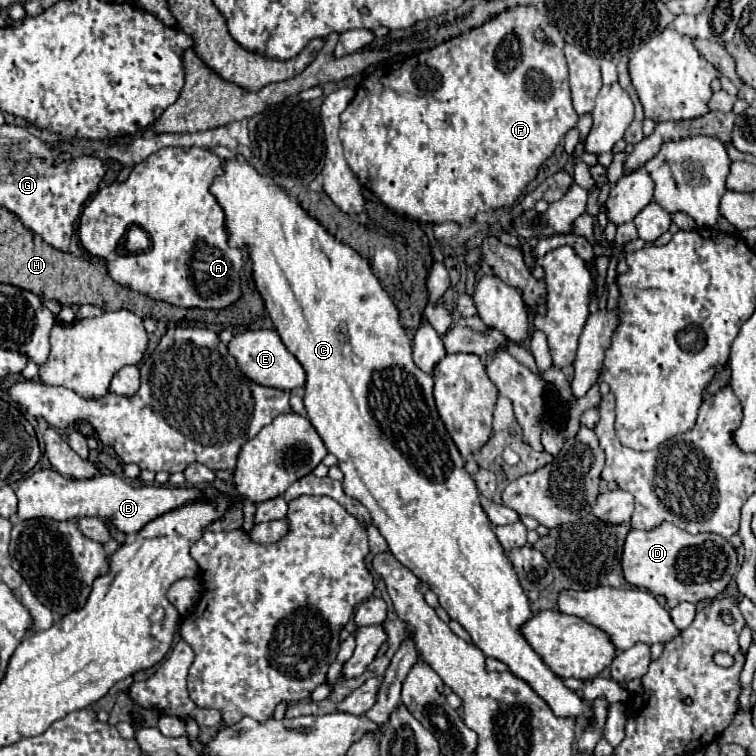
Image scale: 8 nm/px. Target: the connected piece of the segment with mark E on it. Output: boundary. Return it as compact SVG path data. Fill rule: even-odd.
M247 330L237 336L227 344L229 354L235 356L239 368L247 378L261 386L271 386L279 390L293 390L293 388L303 388L305 386L305 370L299 364L299 360L283 346L279 334L275 330Z

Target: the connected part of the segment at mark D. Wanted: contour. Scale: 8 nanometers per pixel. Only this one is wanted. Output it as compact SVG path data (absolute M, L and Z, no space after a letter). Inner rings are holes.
M665 522L653 530L631 530L625 540L621 566L631 586L665 596L667 606L673 608L679 602L699 602L721 596L737 572L737 552L723 536L713 532L693 536Z

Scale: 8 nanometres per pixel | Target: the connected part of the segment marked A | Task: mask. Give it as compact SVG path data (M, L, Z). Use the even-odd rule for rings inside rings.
M161 148L137 164L125 182L115 182L101 188L93 200L85 204L79 218L79 240L83 248L89 254L107 260L109 274L117 284L147 294L155 300L173 302L175 306L183 308L197 306L215 310L233 304L241 294L239 272L243 266L243 252L229 248L223 210L217 204L215 196L209 192L213 178L219 174L221 158L205 148ZM129 226L141 226L149 234L151 248L147 252L137 252L133 256L123 256L117 252Z

